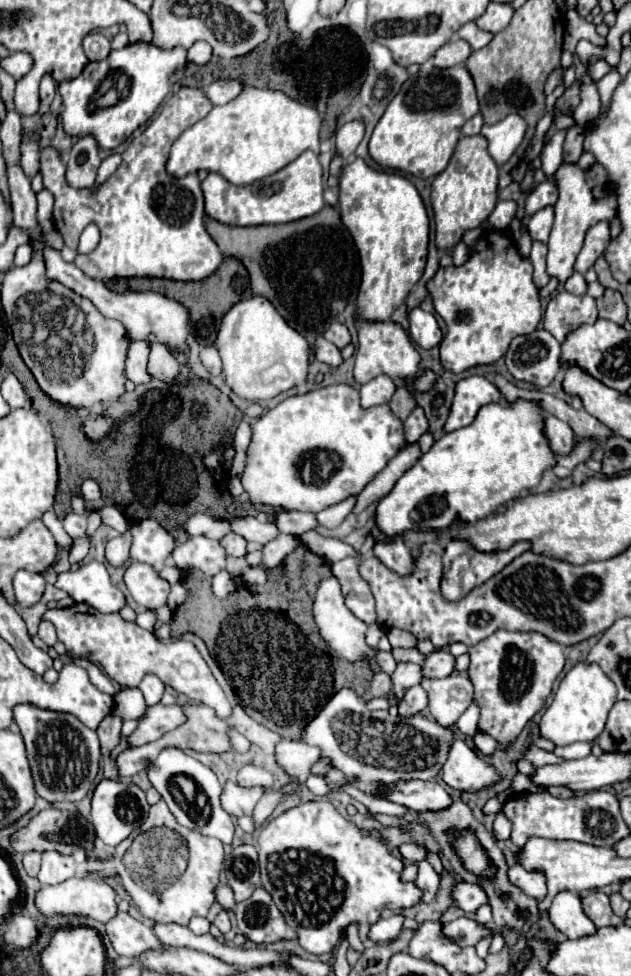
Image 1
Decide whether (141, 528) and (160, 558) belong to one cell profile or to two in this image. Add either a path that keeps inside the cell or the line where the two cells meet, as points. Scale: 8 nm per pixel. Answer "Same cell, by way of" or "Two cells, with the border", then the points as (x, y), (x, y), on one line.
Same cell, by way of (146, 545)

